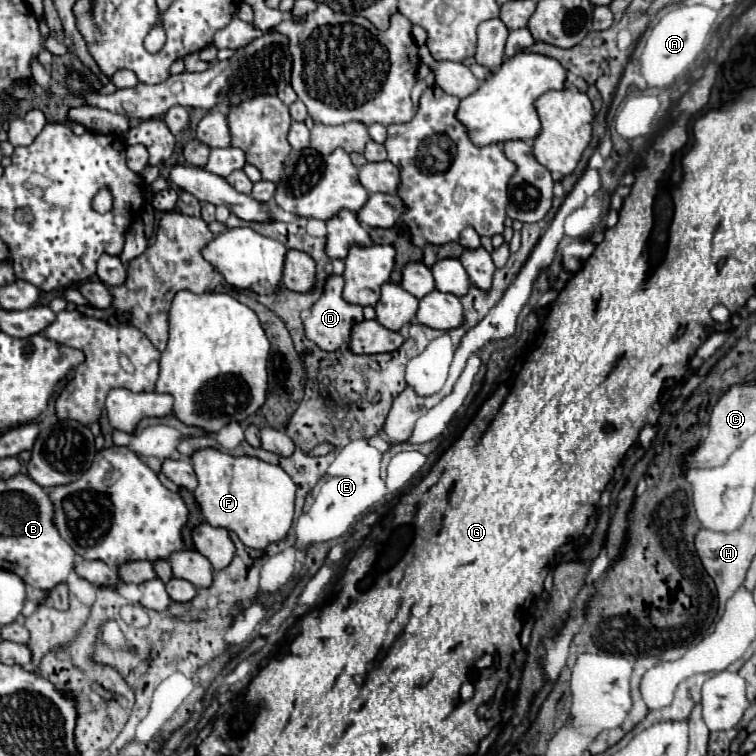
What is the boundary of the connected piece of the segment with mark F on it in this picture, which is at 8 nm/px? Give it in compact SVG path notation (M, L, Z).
M212 447L194 451L190 461L198 479L194 499L210 525L234 531L252 549L266 549L270 543L286 537L294 517L296 485L282 467L258 457L232 457Z

